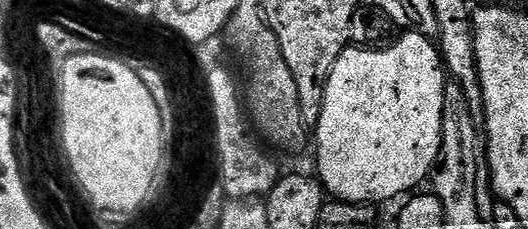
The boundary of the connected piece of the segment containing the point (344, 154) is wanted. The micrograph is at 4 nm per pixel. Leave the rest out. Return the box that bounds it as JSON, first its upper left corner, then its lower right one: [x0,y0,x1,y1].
[315,32,447,206]

